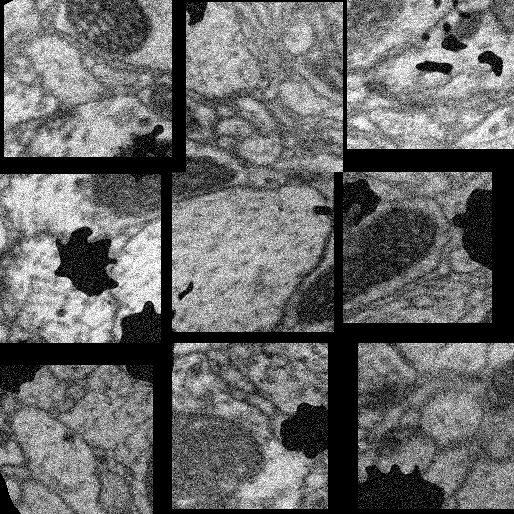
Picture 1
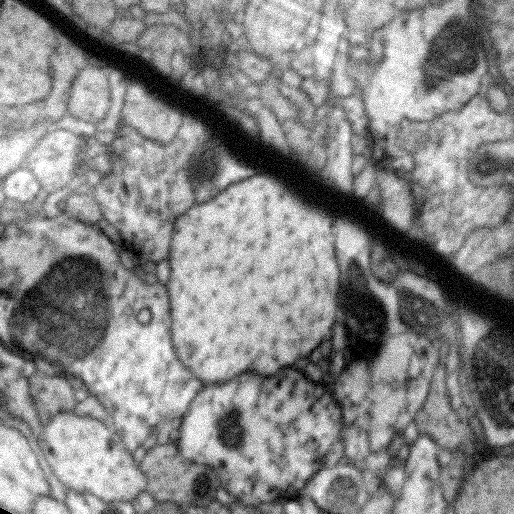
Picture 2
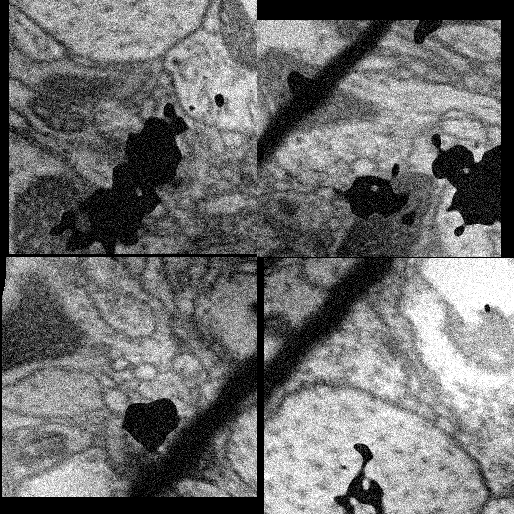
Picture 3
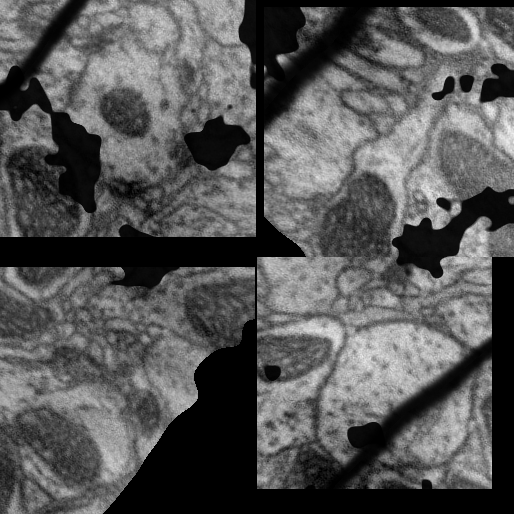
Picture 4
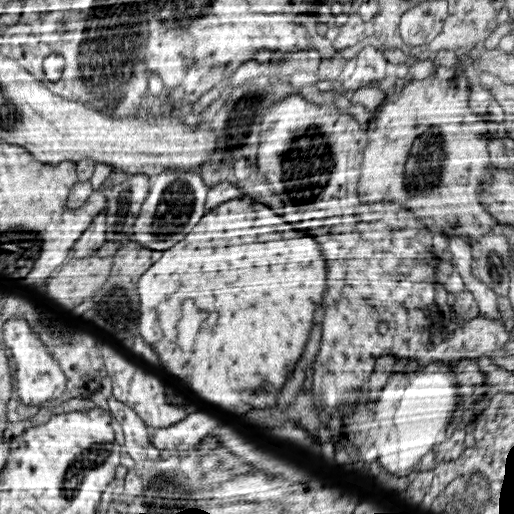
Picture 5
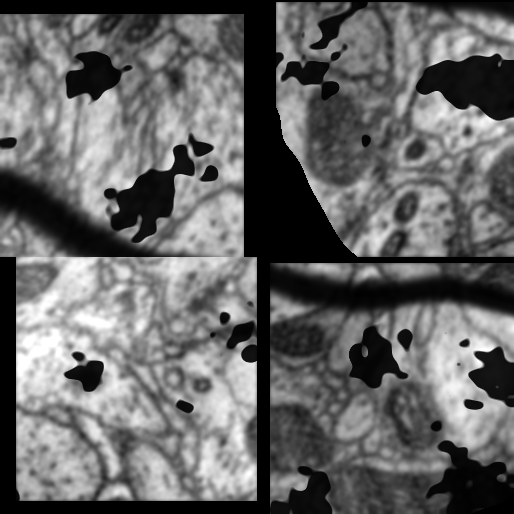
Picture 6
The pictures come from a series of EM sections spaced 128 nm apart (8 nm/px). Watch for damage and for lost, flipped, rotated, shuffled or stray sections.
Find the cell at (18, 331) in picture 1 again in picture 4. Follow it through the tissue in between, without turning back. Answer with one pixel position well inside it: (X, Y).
(304, 276)

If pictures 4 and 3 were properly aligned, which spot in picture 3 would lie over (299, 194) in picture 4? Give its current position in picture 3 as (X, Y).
(452, 247)

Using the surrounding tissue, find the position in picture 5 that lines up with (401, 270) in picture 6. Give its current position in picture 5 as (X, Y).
(183, 161)

